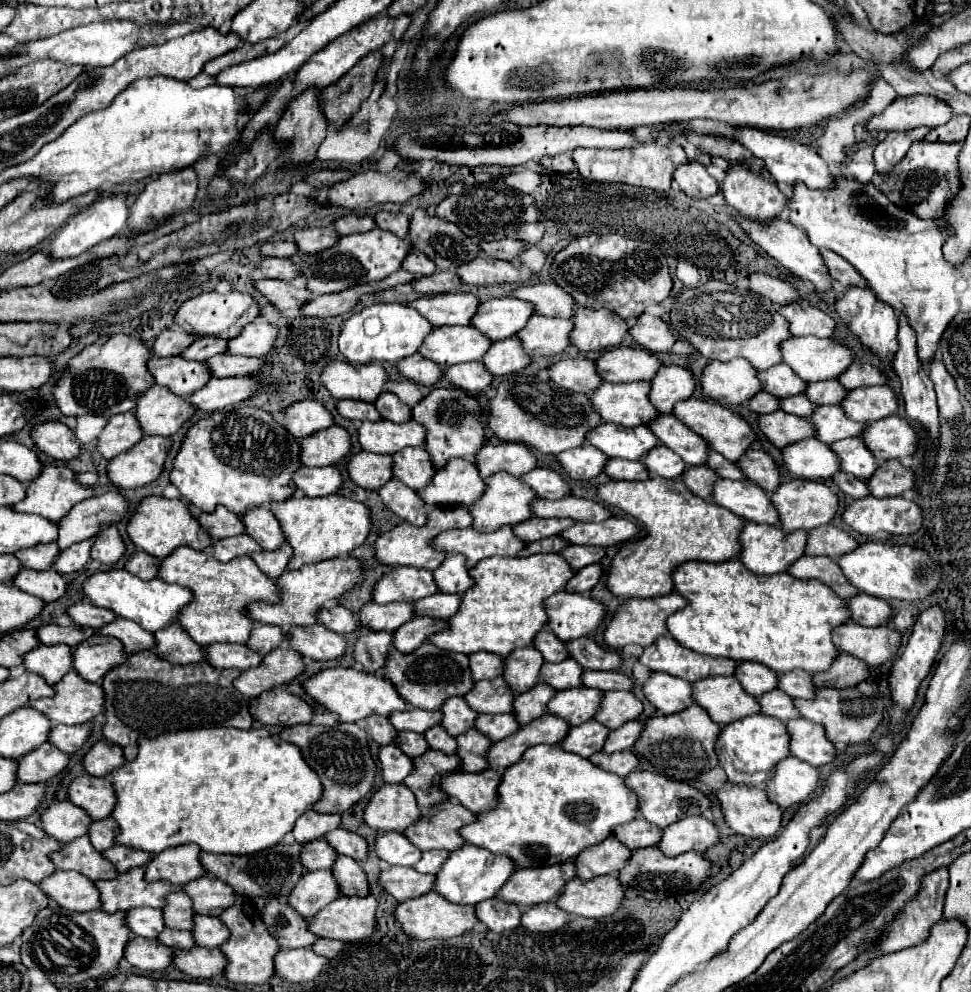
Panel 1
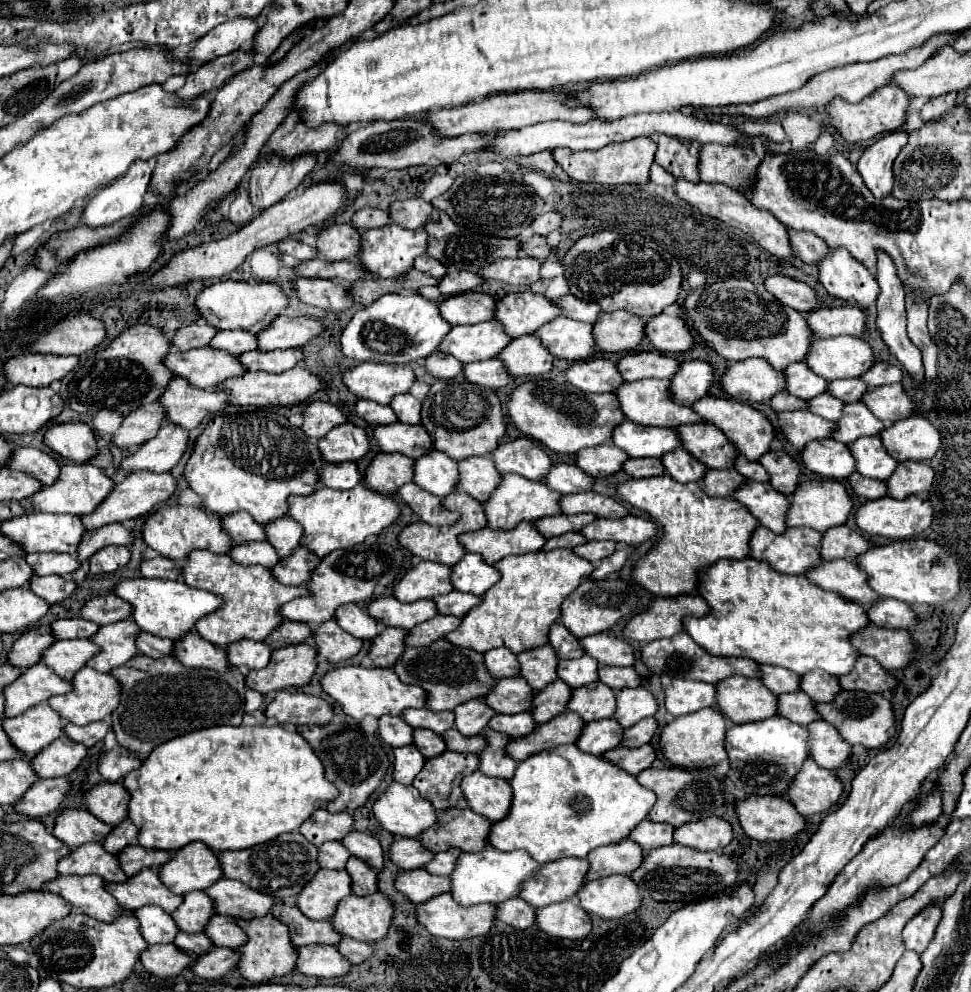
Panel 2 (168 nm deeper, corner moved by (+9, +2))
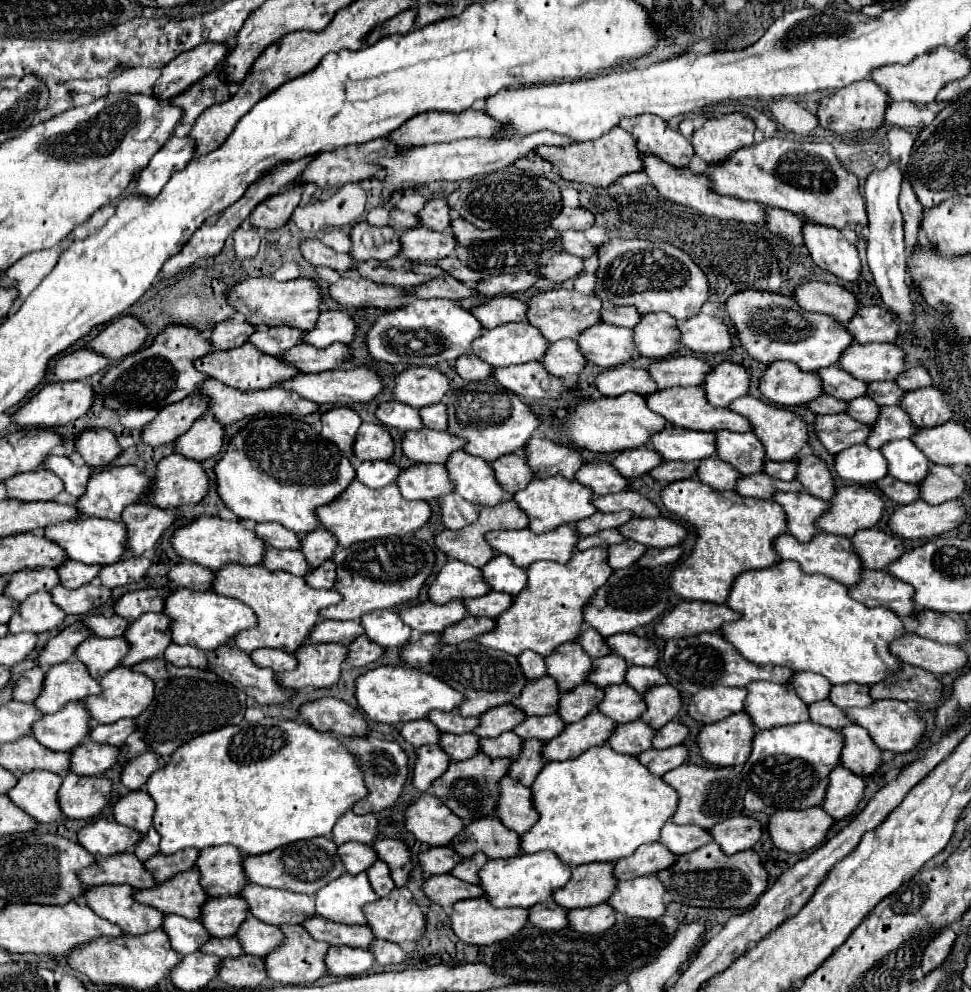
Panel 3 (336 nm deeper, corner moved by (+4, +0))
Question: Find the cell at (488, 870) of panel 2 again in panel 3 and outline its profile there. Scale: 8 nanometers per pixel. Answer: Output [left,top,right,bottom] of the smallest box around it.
[478,853,570,907]

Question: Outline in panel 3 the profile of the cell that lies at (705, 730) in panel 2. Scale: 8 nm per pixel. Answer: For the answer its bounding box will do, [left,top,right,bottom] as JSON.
[696,713,754,767]

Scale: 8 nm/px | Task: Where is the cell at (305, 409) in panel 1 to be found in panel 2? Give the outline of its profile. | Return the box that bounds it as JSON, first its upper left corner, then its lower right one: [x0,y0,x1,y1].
[303,401,347,439]

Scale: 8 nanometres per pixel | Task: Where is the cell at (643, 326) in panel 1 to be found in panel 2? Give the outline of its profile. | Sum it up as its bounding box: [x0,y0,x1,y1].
[647,313,695,353]

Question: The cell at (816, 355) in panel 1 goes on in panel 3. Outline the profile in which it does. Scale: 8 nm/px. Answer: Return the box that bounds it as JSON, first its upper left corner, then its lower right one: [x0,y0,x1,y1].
[838,343,904,383]

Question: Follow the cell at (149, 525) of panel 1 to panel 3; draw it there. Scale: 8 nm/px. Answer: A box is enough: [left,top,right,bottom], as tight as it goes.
[170,515,264,571]

